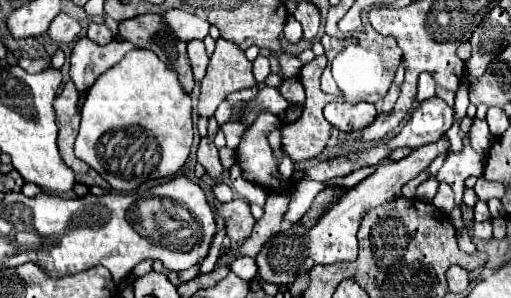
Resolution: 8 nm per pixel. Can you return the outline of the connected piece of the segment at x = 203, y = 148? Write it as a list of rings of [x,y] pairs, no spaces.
[[[211,136],[207,138],[201,138],[201,144],[199,144],[199,150],[197,150],[197,160],[199,164],[207,170],[207,176],[213,178],[213,182],[221,180],[221,174],[223,174],[223,166],[219,162],[219,156],[217,156],[217,148],[213,146],[213,140]]]

